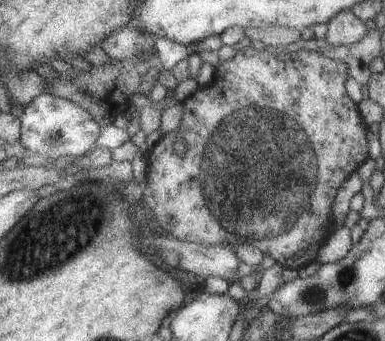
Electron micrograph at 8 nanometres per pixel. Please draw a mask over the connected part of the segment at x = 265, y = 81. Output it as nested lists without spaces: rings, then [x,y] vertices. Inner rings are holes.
[[[247,46],[243,50],[237,48],[236,55],[231,61],[216,62],[213,81],[206,86],[196,89],[188,99],[183,101],[184,115],[177,133],[167,133],[147,152],[146,187],[144,187],[143,201],[153,211],[155,220],[173,238],[185,242],[199,242],[205,246],[213,244],[248,244],[257,247],[265,256],[271,256],[284,269],[300,270],[311,264],[318,256],[319,249],[327,240],[329,211],[337,195],[341,183],[349,179],[349,175],[356,171],[369,156],[369,141],[365,137],[367,124],[363,121],[358,105],[349,97],[345,90],[345,81],[350,76],[350,67],[343,61],[329,59],[323,54],[309,50],[274,54],[258,51]],[[177,137],[187,142],[188,151],[185,157],[179,157],[173,145]]]

